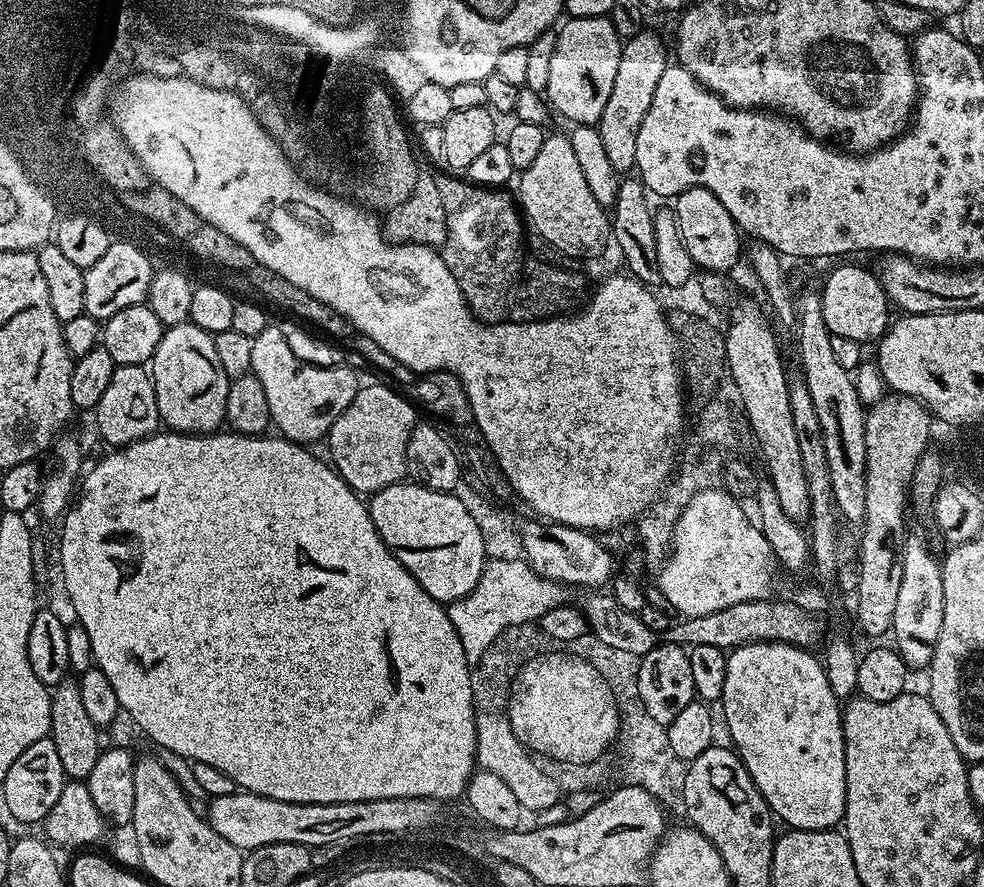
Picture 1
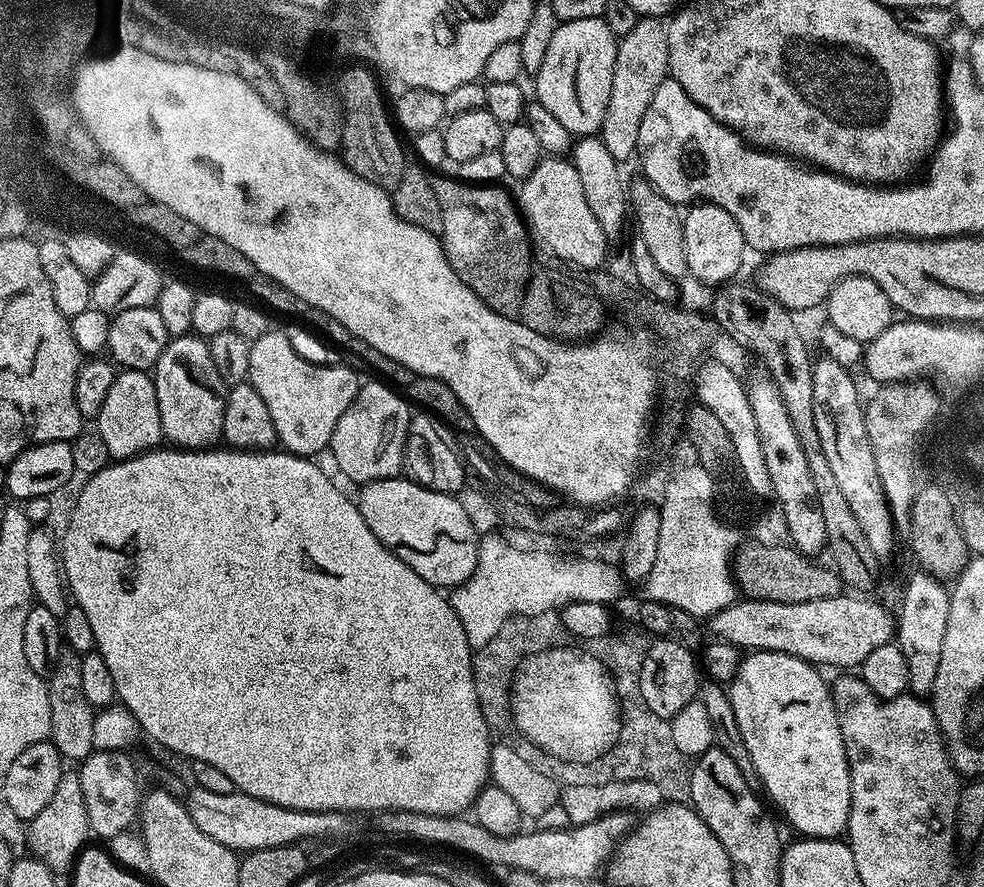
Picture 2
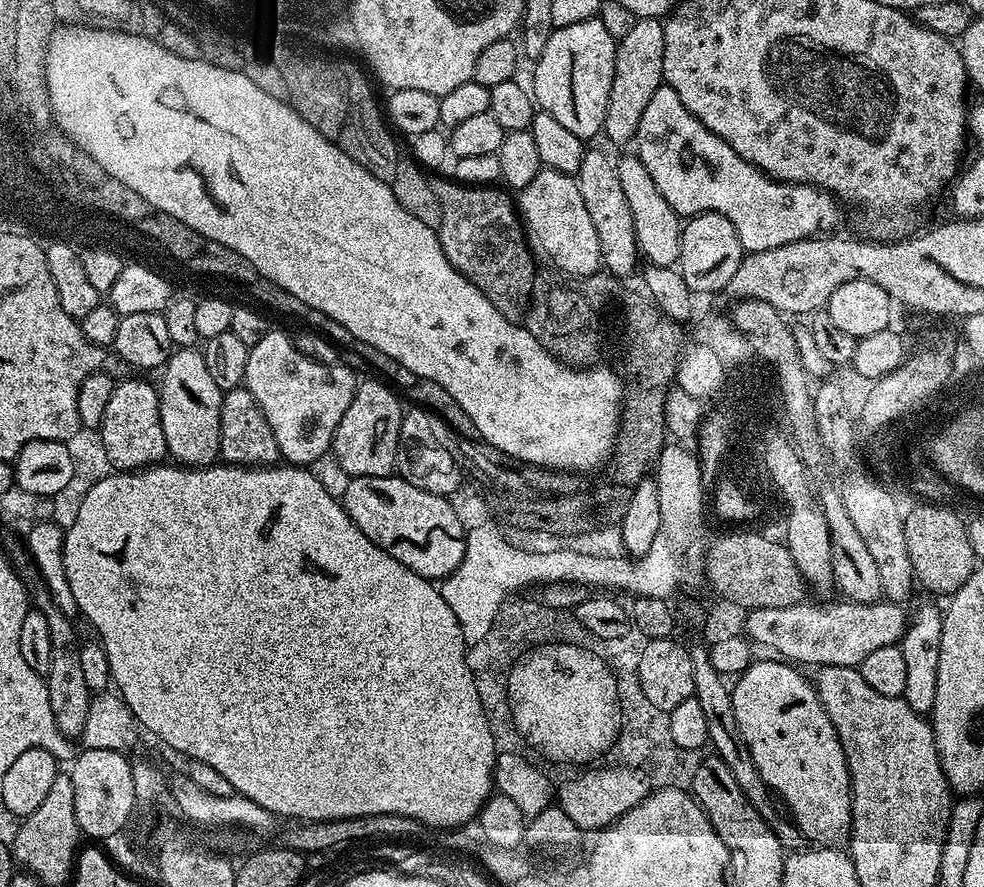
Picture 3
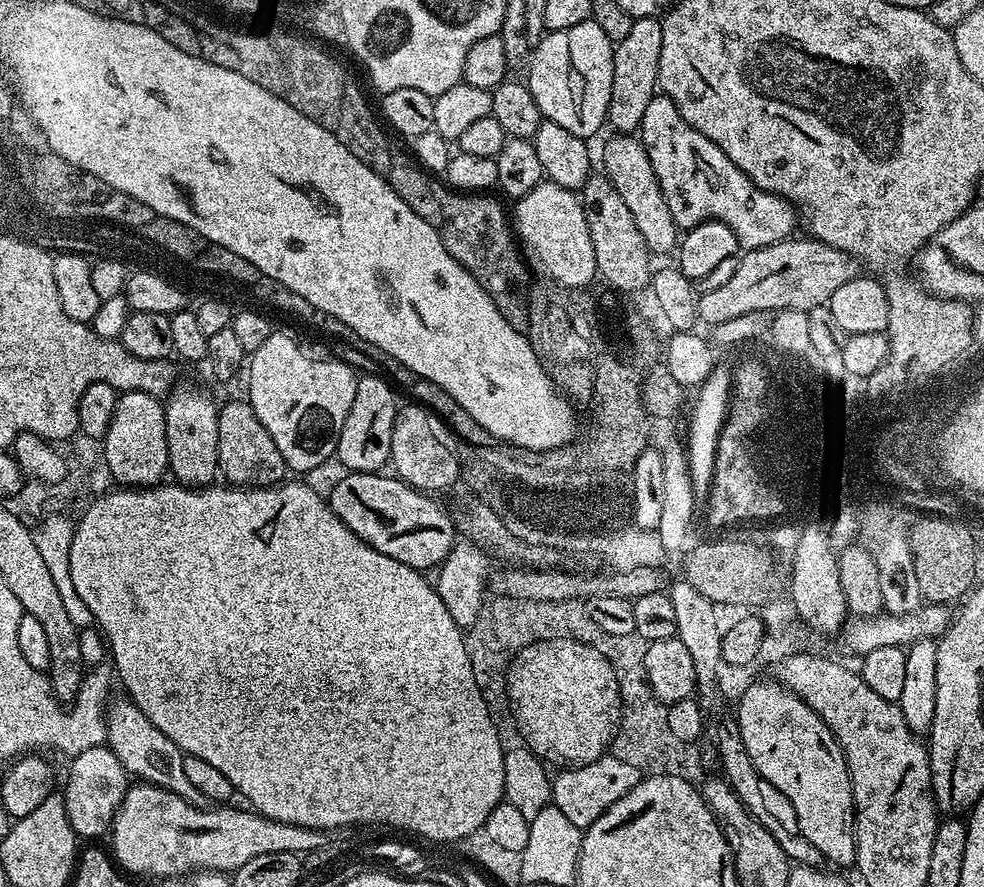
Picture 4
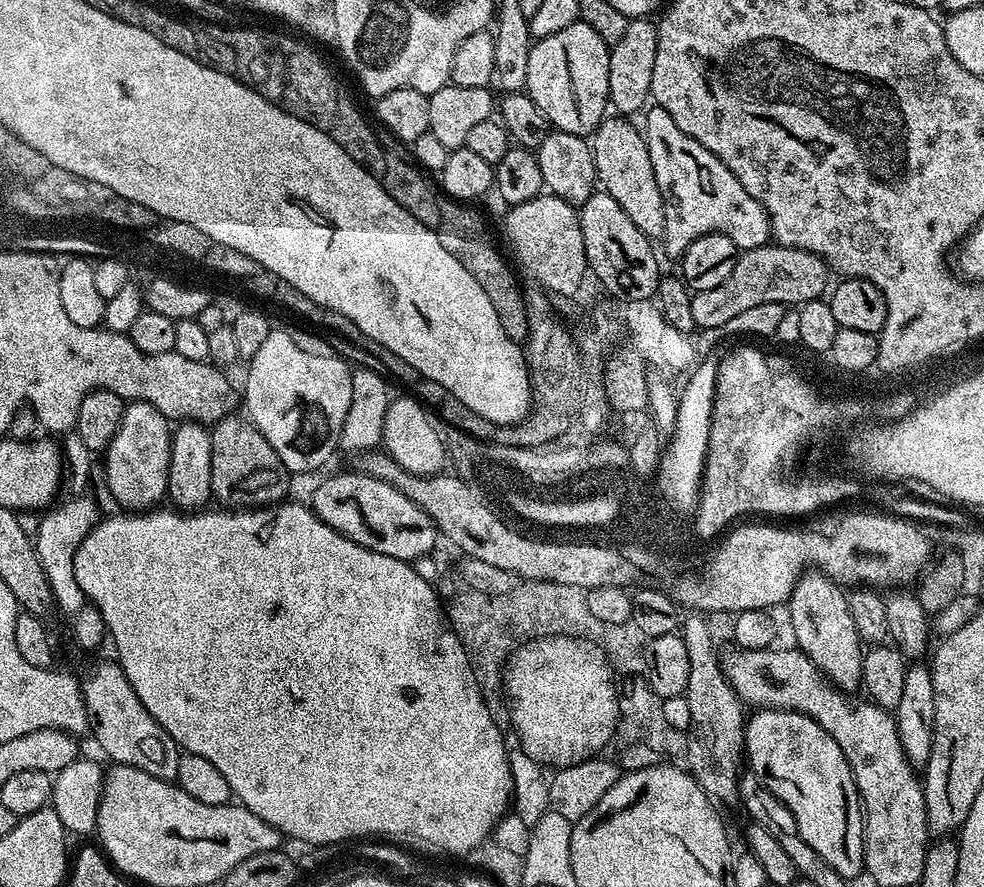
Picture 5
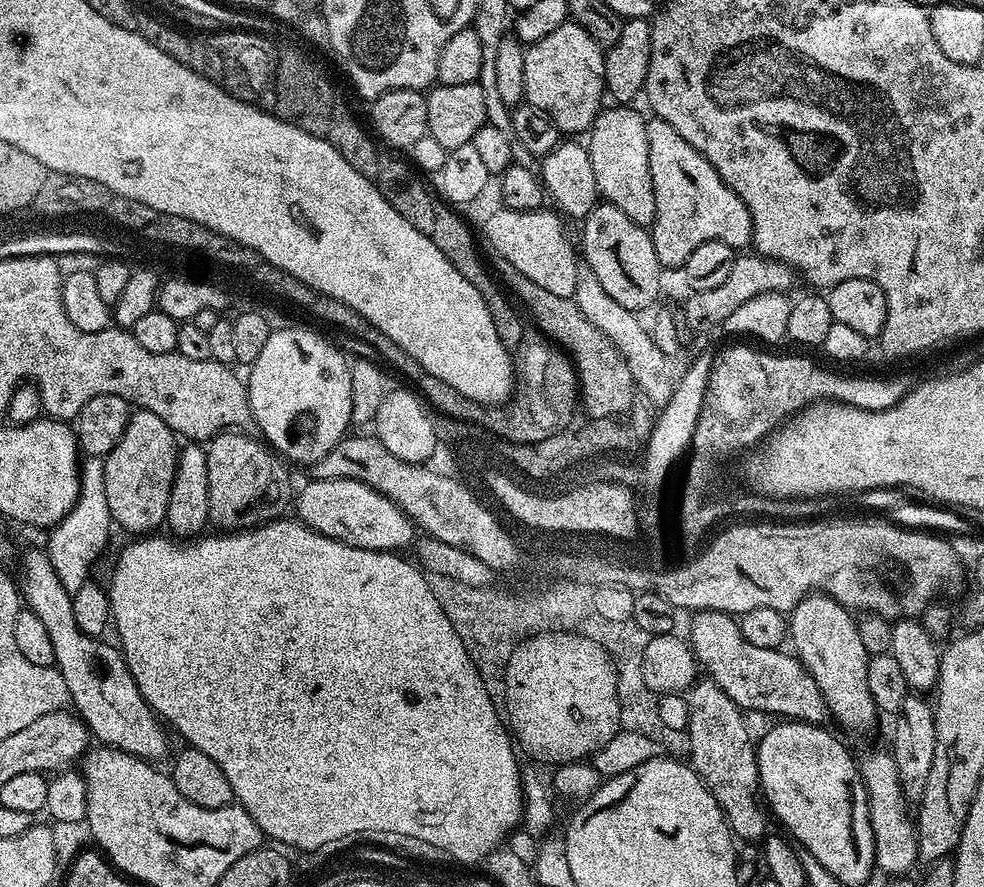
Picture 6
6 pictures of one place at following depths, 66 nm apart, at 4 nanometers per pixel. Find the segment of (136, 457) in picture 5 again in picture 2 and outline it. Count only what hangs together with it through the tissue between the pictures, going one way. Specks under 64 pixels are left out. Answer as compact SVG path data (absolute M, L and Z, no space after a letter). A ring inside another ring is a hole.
M133 368L117 371L114 386L110 386L110 394L106 394L106 402L102 402L102 410L95 416L94 424L95 431L100 434L113 461L128 460L161 447L164 431L152 376Z

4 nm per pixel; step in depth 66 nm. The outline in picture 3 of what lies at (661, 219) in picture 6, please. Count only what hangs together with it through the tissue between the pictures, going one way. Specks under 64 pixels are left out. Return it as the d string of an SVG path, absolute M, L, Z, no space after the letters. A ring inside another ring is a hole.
M661 84L650 97L642 114L642 122L638 122L634 152L640 157L642 166L646 166L646 174L654 178L658 194L670 202L681 218L691 218L703 212L717 212L722 214L722 218L730 218L734 230L738 230L745 253L774 250L774 246L786 246L795 240L808 240L817 234L828 234L839 229L836 227L840 224L842 205L832 193L814 184L787 184L785 180L774 180L761 168L746 162L746 158L734 154L725 140L706 130L706 126L702 126L702 122L694 118L686 106L682 106L682 98L674 94L669 84Z

